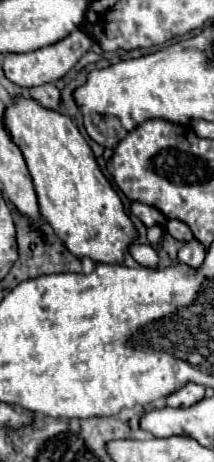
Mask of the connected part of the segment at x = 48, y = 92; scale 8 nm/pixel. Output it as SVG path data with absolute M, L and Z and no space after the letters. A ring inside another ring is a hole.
M53 83L31 87L29 89L29 97L39 101L43 107L49 107L49 109L57 109L59 107L59 89Z

